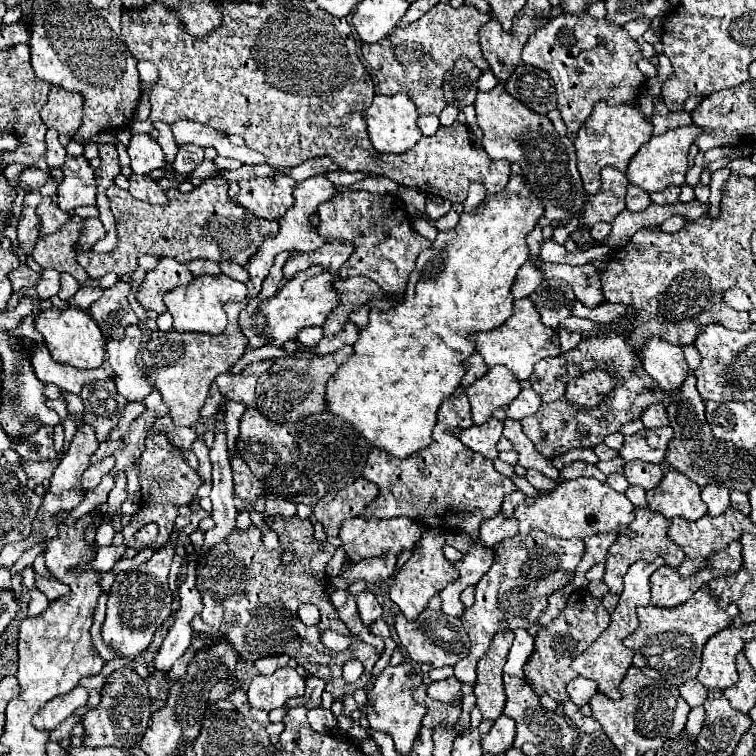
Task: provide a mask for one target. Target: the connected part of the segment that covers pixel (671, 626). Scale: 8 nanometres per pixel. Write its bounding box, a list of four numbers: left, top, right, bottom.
[624,585,732,683]

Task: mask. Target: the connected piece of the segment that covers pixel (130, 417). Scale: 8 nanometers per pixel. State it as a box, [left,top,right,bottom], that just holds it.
[110,403,146,441]

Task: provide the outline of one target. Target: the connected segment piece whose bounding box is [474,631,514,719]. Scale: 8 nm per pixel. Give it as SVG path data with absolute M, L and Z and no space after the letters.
M498 631L492 639L490 649L478 661L478 679L474 687L476 705L482 711L484 719L498 719L502 715L506 695L502 687L502 667L506 663L514 633L512 631Z

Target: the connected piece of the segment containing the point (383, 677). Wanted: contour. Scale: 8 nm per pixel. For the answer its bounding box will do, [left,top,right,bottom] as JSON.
[368,663,426,755]

